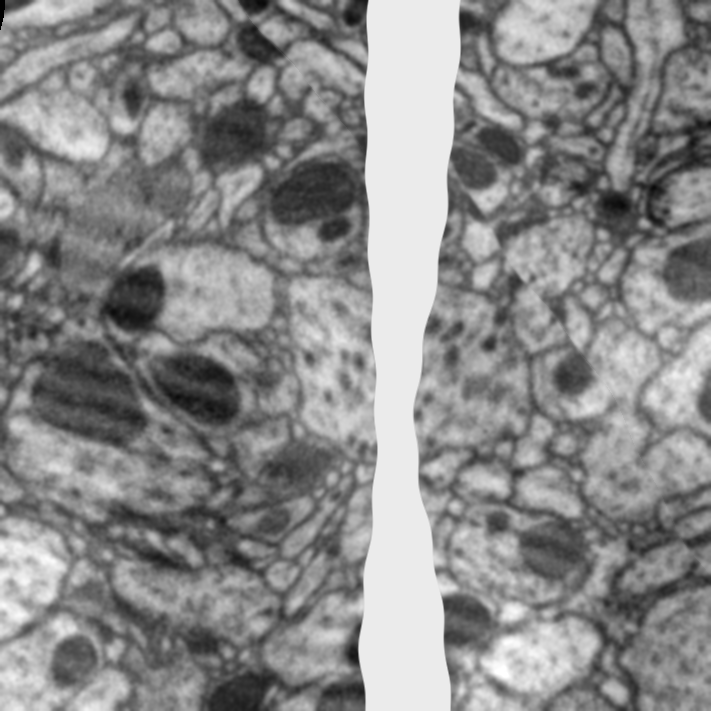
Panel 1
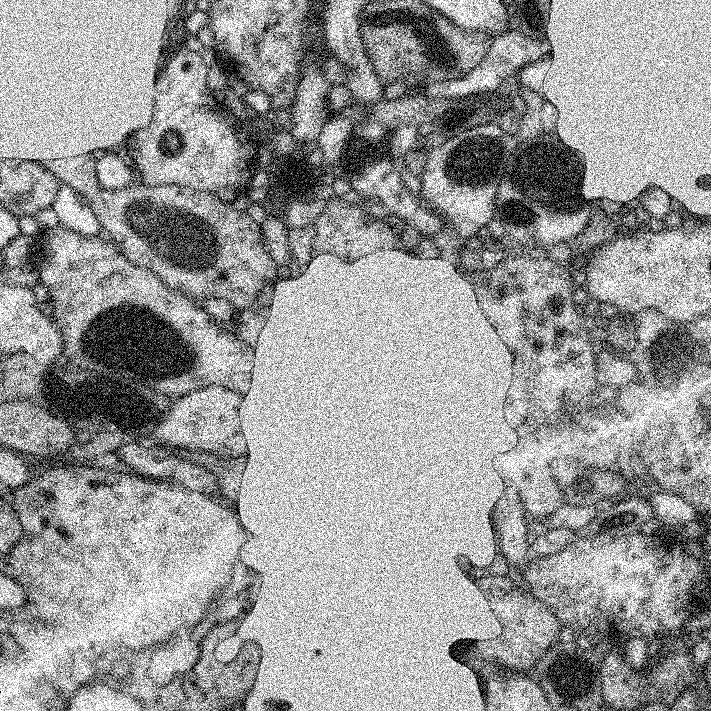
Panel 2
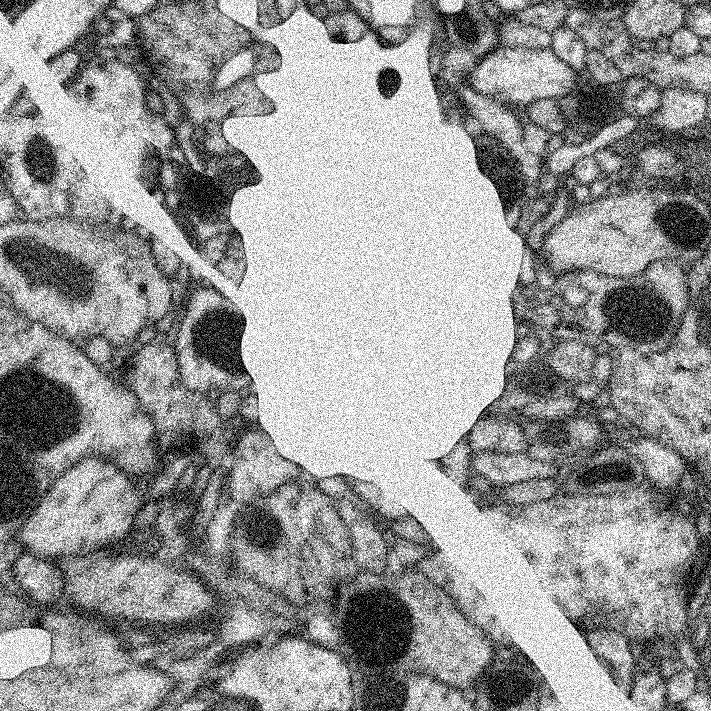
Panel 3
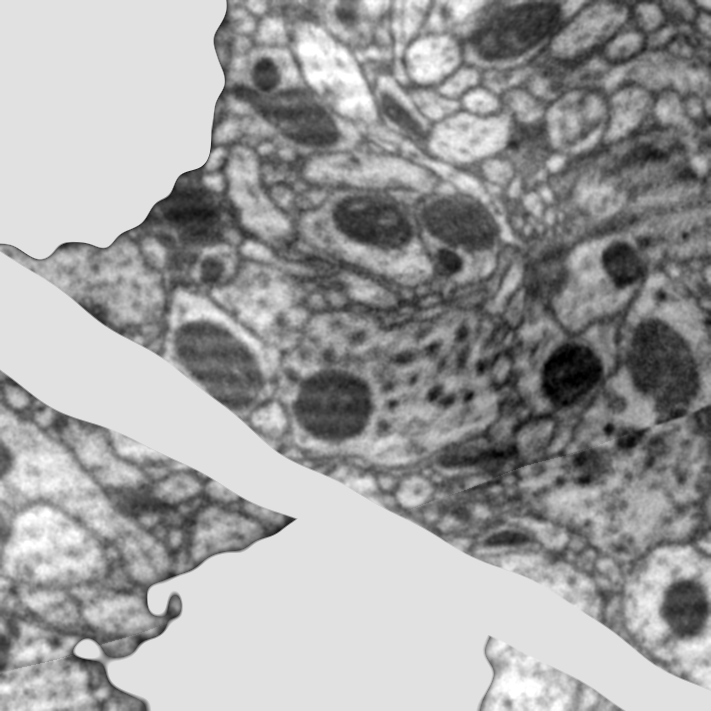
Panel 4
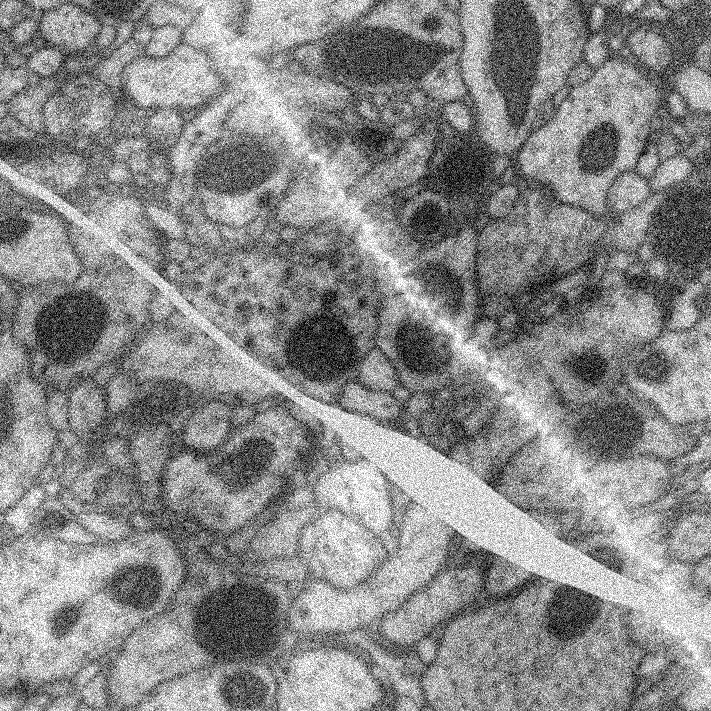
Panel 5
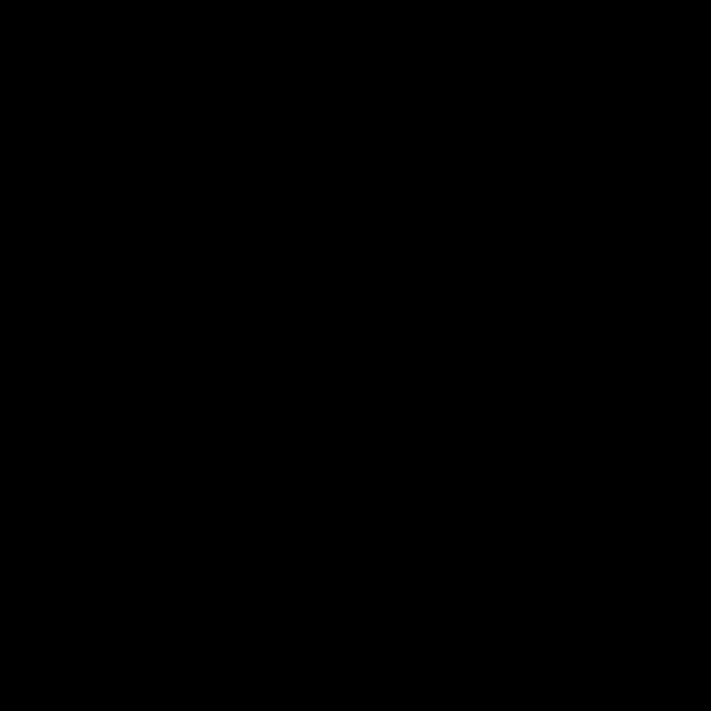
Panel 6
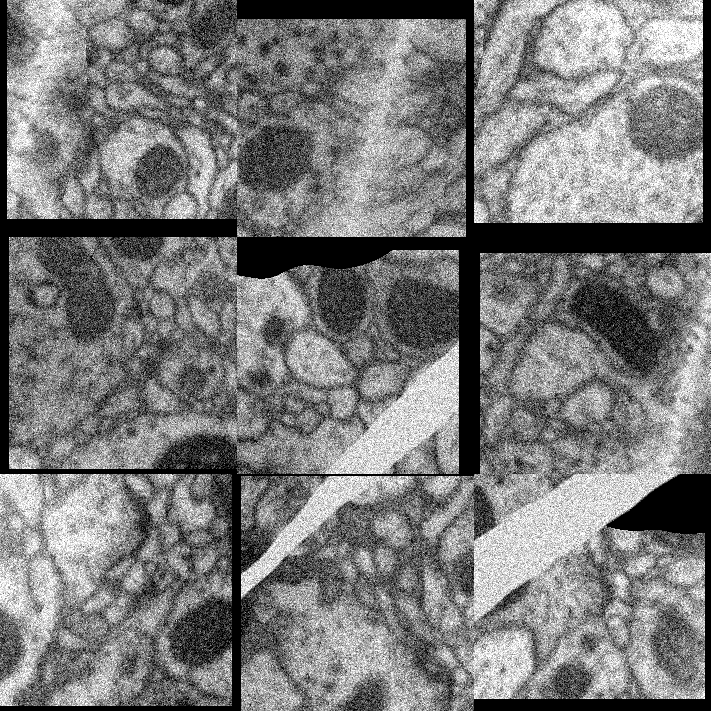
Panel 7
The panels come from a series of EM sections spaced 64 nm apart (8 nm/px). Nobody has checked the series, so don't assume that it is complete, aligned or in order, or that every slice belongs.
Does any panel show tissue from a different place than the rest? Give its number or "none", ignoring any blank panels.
none

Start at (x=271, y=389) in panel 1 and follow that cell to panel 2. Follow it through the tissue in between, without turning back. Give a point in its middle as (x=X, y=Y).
(x=612, y=370)

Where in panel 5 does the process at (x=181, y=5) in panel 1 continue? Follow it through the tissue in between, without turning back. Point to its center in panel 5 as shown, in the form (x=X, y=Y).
(x=68, y=27)

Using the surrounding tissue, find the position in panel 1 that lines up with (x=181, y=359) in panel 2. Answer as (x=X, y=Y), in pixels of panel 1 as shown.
(x=706, y=403)

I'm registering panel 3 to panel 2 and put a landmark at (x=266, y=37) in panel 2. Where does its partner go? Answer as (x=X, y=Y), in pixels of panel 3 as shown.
(x=217, y=55)

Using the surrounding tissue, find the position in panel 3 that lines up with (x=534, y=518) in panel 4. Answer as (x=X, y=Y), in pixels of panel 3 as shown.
(x=647, y=444)

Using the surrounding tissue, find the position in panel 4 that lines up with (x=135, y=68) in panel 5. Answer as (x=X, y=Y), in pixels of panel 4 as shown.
(x=512, y=111)

